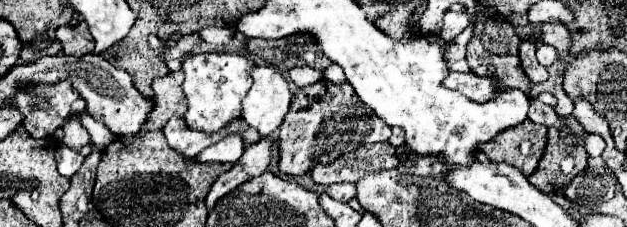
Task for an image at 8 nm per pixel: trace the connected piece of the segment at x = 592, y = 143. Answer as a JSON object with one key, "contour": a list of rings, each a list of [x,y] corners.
{"contour":[[[588,135],[584,147],[586,147],[586,151],[588,151],[590,157],[600,157],[602,151],[604,151],[604,147],[606,147],[606,143],[604,143],[604,139],[598,137],[598,135]]]}

